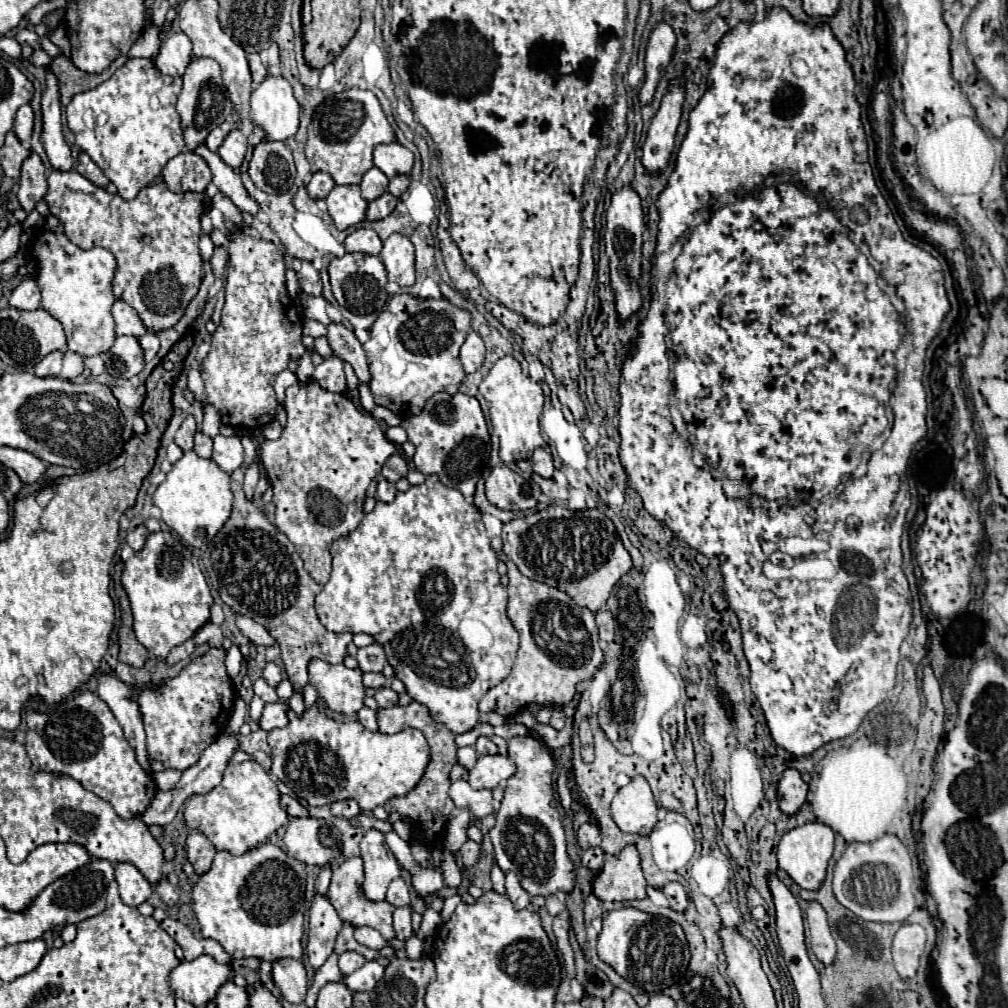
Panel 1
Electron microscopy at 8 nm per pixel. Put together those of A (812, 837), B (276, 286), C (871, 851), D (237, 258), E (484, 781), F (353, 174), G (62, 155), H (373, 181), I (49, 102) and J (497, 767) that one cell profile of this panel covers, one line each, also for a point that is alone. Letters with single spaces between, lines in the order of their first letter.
A
B D
C
E J
F
G I
H

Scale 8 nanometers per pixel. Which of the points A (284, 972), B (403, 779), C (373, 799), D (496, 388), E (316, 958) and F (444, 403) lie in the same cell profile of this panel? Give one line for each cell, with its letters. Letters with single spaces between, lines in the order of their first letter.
A
B C
D
E
F

